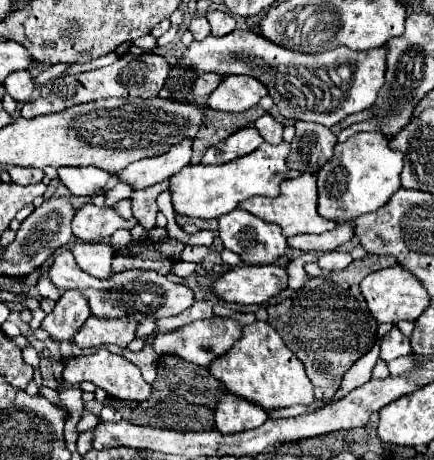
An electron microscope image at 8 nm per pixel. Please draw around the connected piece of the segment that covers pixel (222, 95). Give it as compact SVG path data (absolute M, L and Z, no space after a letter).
M225 76L223 82L207 98L207 106L219 112L245 112L255 106L267 88L249 76Z

